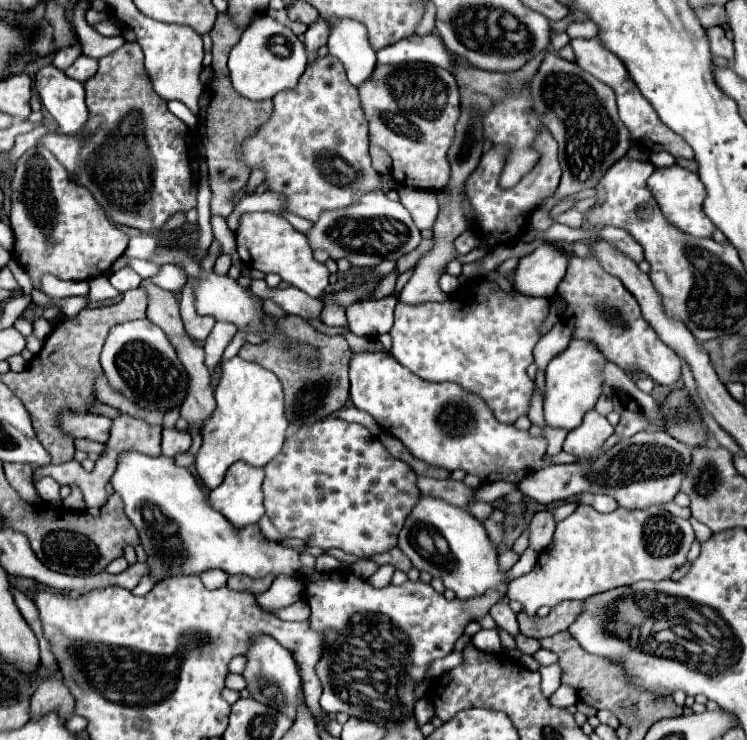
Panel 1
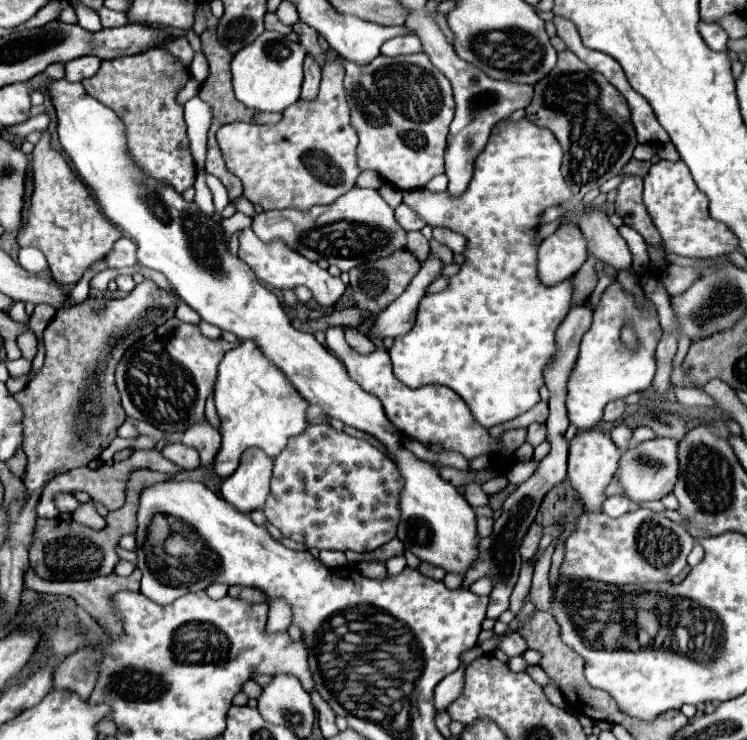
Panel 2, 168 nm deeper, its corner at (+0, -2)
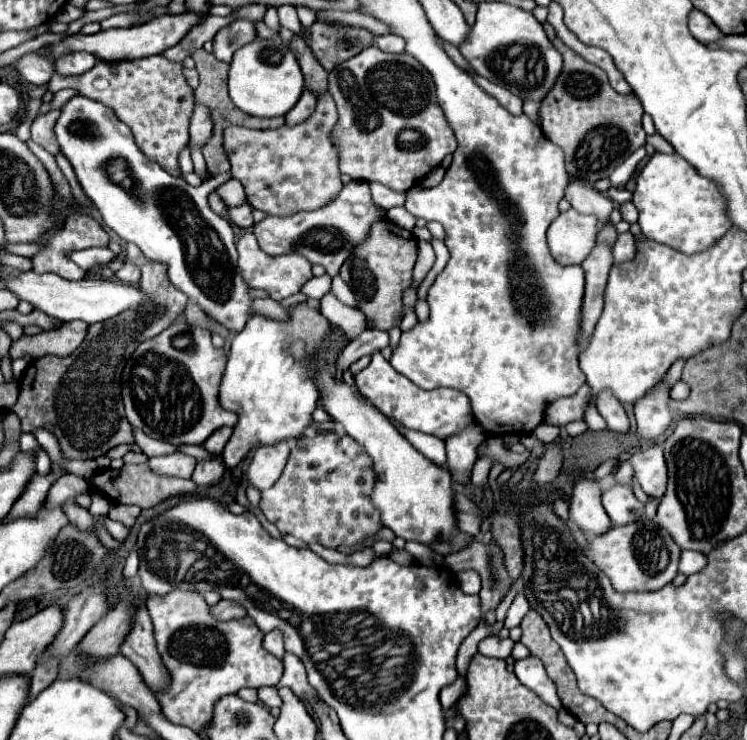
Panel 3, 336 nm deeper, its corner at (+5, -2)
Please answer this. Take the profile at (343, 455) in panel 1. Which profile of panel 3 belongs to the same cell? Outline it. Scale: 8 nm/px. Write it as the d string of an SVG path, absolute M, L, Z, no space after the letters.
M317 433L303 435L291 443L291 453L287 465L273 487L261 491L261 511L263 515L281 531L281 535L293 535L307 545L319 543L329 549L337 549L339 545L359 545L367 537L373 537L381 529L381 515L371 503L371 493L375 487L375 471L373 461L367 451L349 435L337 433Z

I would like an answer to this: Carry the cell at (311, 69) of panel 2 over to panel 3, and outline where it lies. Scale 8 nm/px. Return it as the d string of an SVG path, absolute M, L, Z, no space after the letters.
M305 87L305 91L303 91L301 99L297 101L297 105L285 115L287 125L295 125L295 123L301 123L303 119L307 119L311 115L311 111L315 109L315 103L317 103L315 93L311 93L311 89Z

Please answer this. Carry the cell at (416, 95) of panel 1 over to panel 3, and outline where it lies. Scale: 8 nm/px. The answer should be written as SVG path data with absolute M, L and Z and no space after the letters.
M369 45L359 55L347 59L347 63L337 65L329 73L329 93L333 95L339 111L339 121L333 129L333 139L341 151L339 167L341 173L353 179L377 181L393 191L405 193L457 149L455 133L437 101L433 77L413 55L383 53L379 47Z

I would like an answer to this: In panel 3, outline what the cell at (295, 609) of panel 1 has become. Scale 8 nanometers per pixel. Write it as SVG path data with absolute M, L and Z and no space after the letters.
M285 653L283 657L283 665L285 665L285 673L279 679L277 687L289 687L303 703L307 705L315 705L319 699L317 691L307 683L307 673L303 663L297 659L297 655L293 653Z

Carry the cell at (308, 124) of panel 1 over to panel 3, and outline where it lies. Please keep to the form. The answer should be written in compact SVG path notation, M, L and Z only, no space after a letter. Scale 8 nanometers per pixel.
M323 91L317 97L317 107L309 119L299 125L281 125L279 129L247 129L231 125L223 131L223 147L231 163L231 175L239 179L247 193L247 203L267 215L289 215L295 211L311 211L331 203L343 189L341 171L339 171L339 149L333 143L333 127L337 123L335 101L329 91Z

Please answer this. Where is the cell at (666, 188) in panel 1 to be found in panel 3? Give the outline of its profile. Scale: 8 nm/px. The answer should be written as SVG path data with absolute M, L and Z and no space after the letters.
M655 153L647 161L645 169L637 177L637 187L631 201L639 211L639 227L643 235L685 255L709 249L731 229L731 221L725 215L723 197L719 197L715 183L699 177L697 171L677 153Z

